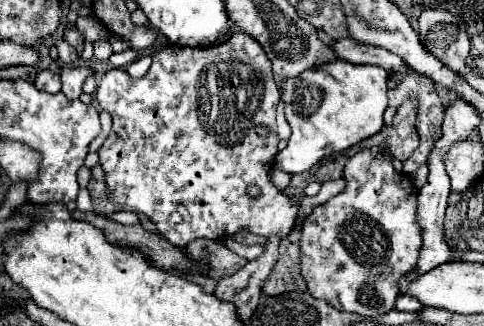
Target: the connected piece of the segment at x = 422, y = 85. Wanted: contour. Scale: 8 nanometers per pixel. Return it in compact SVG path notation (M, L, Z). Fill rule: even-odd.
M392 73L390 79L388 79L388 99L390 101L388 101L388 109L384 113L384 123L390 123L392 117L396 115L396 111L398 111L400 103L404 103L410 97L414 97L418 101L418 107L416 107L418 109L416 131L420 135L420 147L410 155L410 159L404 161L404 169L402 171L406 175L414 173L420 165L426 163L430 147L434 145L434 141L438 139L438 135L442 135L442 119L444 119L444 107L442 107L442 101L440 101L440 97L436 93L436 85L432 83L432 79L428 79L426 75L420 75L420 73L416 73L416 75L410 75L410 73Z

